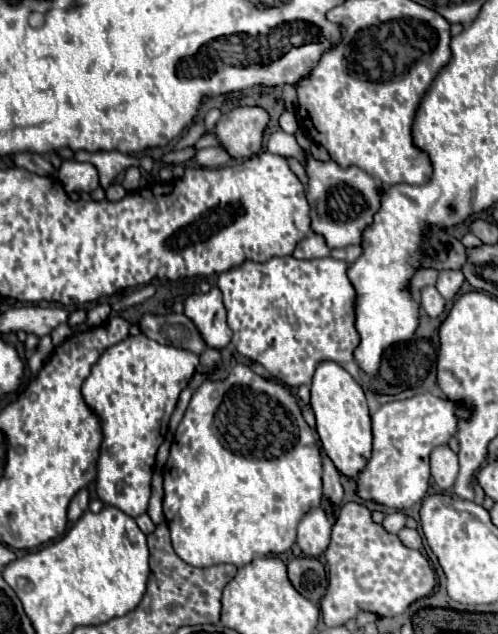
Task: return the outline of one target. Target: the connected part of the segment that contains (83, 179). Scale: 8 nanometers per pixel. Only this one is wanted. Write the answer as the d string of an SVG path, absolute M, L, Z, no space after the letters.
M63 161L63 165L59 167L59 181L67 193L71 191L91 193L99 187L97 169L91 163L79 161Z

